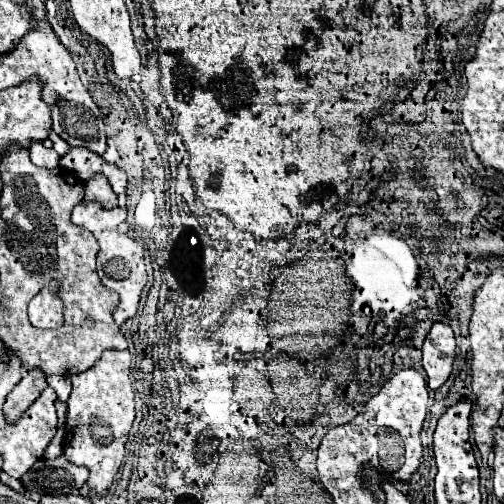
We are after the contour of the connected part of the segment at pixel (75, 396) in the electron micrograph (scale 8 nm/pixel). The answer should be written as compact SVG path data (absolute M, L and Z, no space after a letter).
M107 350L103 360L99 360L87 372L71 376L73 390L69 394L67 424L65 424L65 456L77 466L87 466L89 478L87 486L97 496L103 498L123 462L125 442L135 420L133 388L129 378L131 354L129 350L117 352Z

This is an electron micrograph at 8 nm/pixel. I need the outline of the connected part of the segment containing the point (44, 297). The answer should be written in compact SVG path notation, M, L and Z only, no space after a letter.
M51 282L49 288L43 288L29 304L29 320L37 328L55 328L63 324L63 304L55 296L57 282Z

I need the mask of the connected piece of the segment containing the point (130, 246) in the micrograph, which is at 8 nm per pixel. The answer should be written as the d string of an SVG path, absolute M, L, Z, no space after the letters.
M91 202L91 204L77 204L73 214L71 214L71 222L79 228L89 230L95 240L99 242L99 252L97 252L97 274L99 280L105 288L113 290L119 294L119 304L113 310L113 318L117 324L129 320L131 316L135 316L137 312L137 304L139 304L139 296L143 286L147 284L147 274L145 274L145 248L141 242L137 242L135 238L119 232L119 224L125 222L127 218L127 210L125 206L117 206L113 210L103 210L99 204Z

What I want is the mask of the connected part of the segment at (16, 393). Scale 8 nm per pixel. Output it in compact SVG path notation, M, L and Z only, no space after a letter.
M29 370L25 378L21 378L21 382L7 394L5 404L3 404L3 414L7 418L7 422L17 422L17 418L21 418L21 414L35 402L35 398L41 394L41 390L47 386L45 376L41 374L41 370Z

